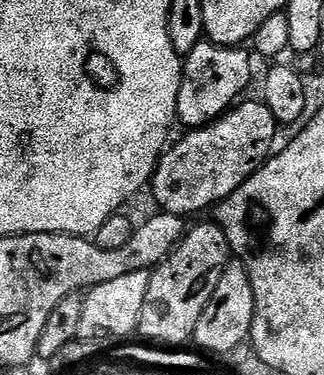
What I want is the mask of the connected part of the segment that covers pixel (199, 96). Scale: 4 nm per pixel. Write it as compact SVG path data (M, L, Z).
M205 39L183 58L184 74L178 91L176 121L184 124L185 130L201 129L203 125L217 121L245 96L244 88L252 81L253 57L253 54L248 54L246 50L244 47L215 45Z

